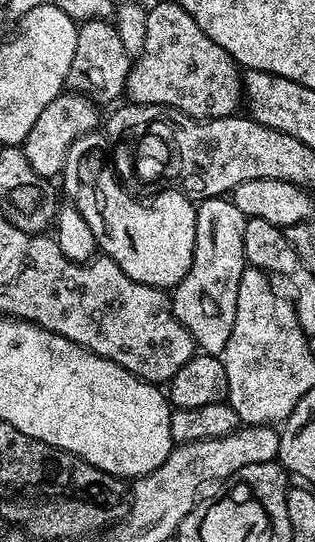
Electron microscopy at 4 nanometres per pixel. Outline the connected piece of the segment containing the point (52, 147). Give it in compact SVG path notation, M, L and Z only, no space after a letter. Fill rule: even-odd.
M68 89L62 90L60 95L51 101L39 113L35 125L31 125L31 133L27 133L24 141L25 156L27 161L31 161L31 169L39 173L44 179L52 180L53 175L60 176L65 170L67 153L79 137L94 134L98 130L97 122L100 121L101 115L98 104L94 103L85 95L78 95L77 92Z

